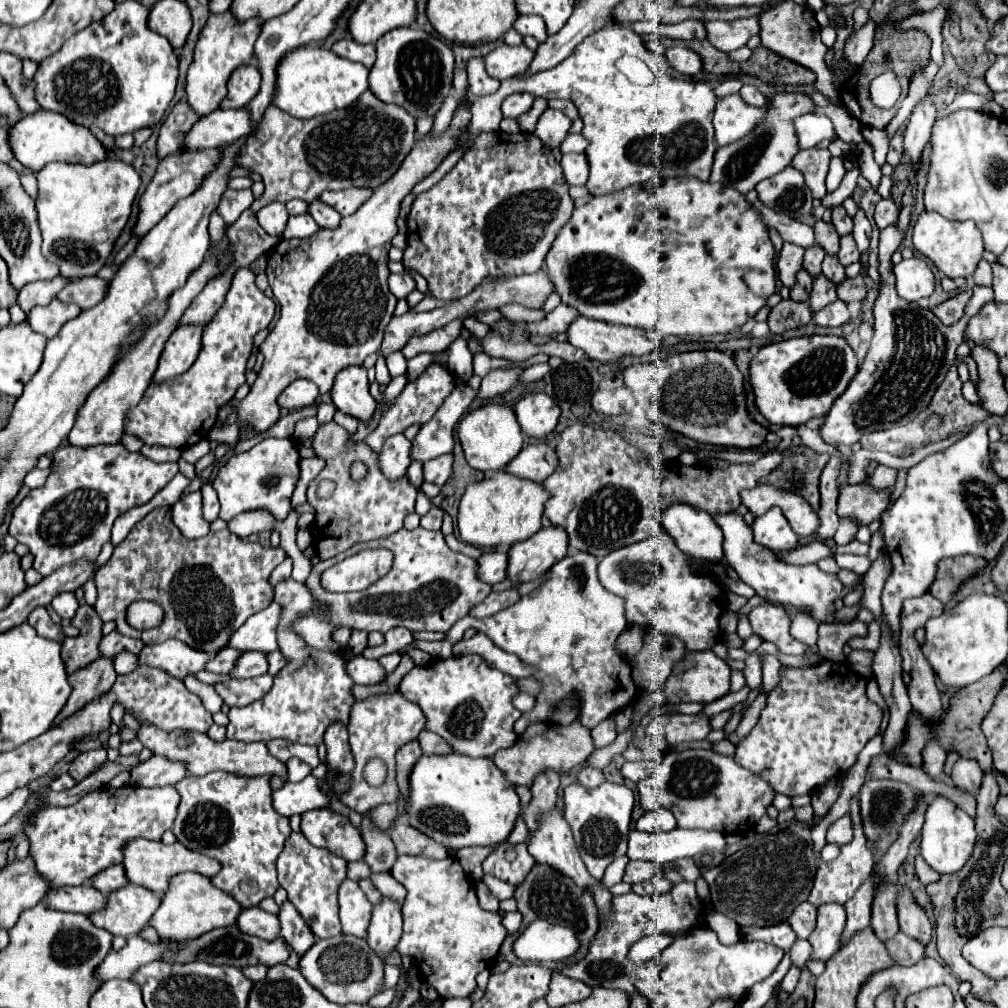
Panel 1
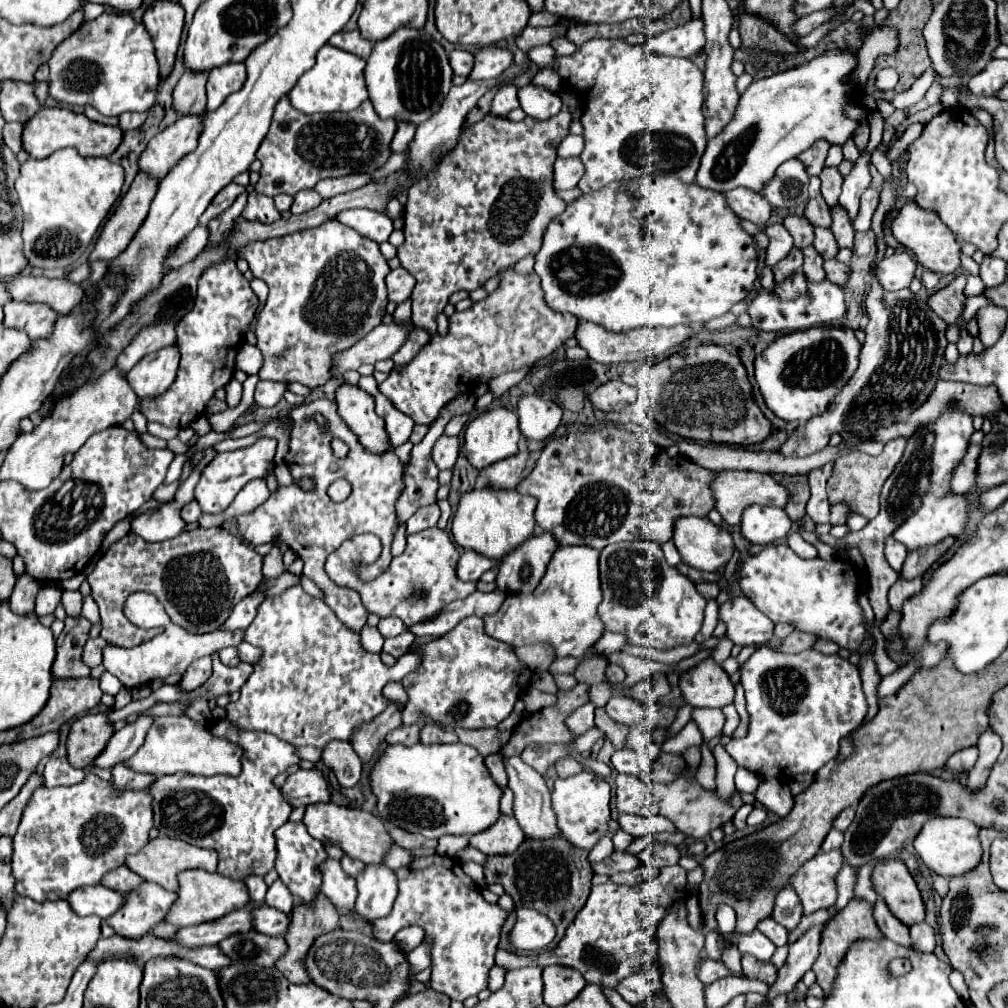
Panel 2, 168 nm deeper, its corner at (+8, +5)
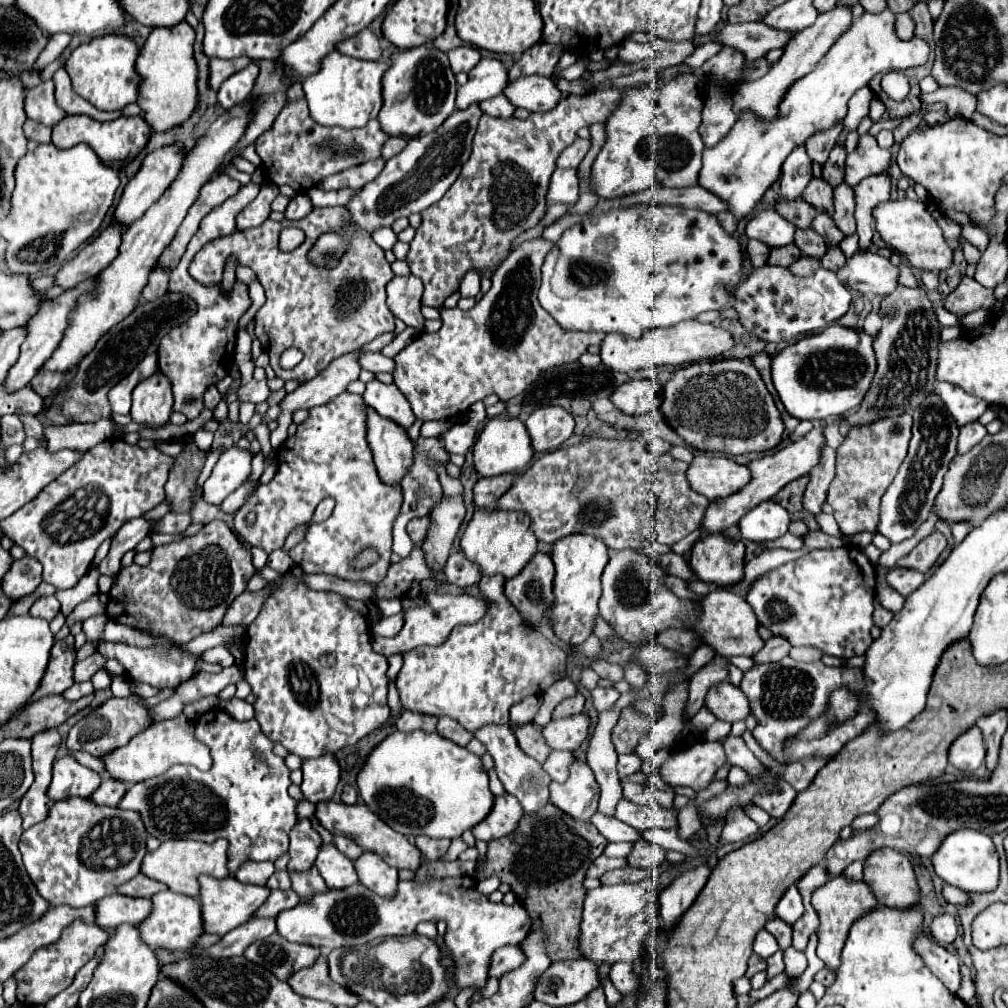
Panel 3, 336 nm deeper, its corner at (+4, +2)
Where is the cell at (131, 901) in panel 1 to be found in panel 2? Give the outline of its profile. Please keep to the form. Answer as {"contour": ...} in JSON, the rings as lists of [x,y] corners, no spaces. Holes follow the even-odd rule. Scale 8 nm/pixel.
{"contour":[[[142,883],[138,889],[132,889],[126,893],[128,905],[120,909],[120,913],[108,917],[108,925],[120,935],[120,937],[142,937],[146,935],[156,923],[164,921],[164,915],[172,901],[176,899],[176,893],[170,893],[162,889],[156,883]]]}

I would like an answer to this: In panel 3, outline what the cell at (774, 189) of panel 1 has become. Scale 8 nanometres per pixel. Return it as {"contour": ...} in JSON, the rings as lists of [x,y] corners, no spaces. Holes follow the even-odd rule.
{"contour":[[[804,146],[794,148],[792,154],[782,164],[782,174],[780,174],[782,198],[786,200],[800,198],[810,178],[812,178],[812,162],[808,160],[806,148]]]}

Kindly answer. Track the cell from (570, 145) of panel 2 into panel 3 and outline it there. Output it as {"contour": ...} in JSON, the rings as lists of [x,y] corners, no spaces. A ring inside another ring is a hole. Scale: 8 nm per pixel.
{"contour":[[[576,138],[570,146],[566,146],[566,148],[560,152],[560,156],[558,156],[558,160],[556,160],[556,166],[558,166],[558,168],[578,168],[580,162],[584,160],[586,152],[590,150],[590,144],[592,144],[590,140]]]}

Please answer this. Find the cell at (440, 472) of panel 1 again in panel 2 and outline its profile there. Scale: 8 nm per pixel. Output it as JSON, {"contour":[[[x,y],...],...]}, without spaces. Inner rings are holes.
{"contour":[[[442,435],[434,449],[432,449],[432,461],[436,461],[436,467],[440,471],[444,469],[452,469],[454,463],[456,463],[456,457],[458,457],[458,437],[446,437]]]}

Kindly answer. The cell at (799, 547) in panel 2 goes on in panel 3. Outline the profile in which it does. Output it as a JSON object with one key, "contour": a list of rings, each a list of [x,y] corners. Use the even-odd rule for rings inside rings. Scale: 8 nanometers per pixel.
{"contour":[[[786,532],[784,536],[780,536],[780,538],[778,538],[778,540],[774,540],[774,542],[762,542],[762,546],[764,546],[766,550],[772,550],[772,548],[800,550],[800,538],[798,538],[798,536],[794,536],[794,534],[790,534],[790,532]]]}

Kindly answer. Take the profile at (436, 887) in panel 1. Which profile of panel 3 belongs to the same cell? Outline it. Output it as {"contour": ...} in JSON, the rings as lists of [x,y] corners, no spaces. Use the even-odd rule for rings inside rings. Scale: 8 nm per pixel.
{"contour":[[[468,876],[432,880],[426,884],[400,882],[396,896],[392,898],[376,896],[360,882],[352,884],[352,888],[342,888],[340,892],[326,890],[310,900],[302,900],[290,910],[280,912],[276,916],[276,928],[278,934],[290,942],[330,952],[332,948],[368,944],[376,938],[408,936],[424,920],[446,920],[446,944],[456,960],[454,980],[460,988],[478,986],[478,990],[482,990],[488,980],[492,952],[500,946],[520,944],[532,928],[532,920],[520,902],[514,902],[512,906],[494,904],[476,890],[476,882]]]}

